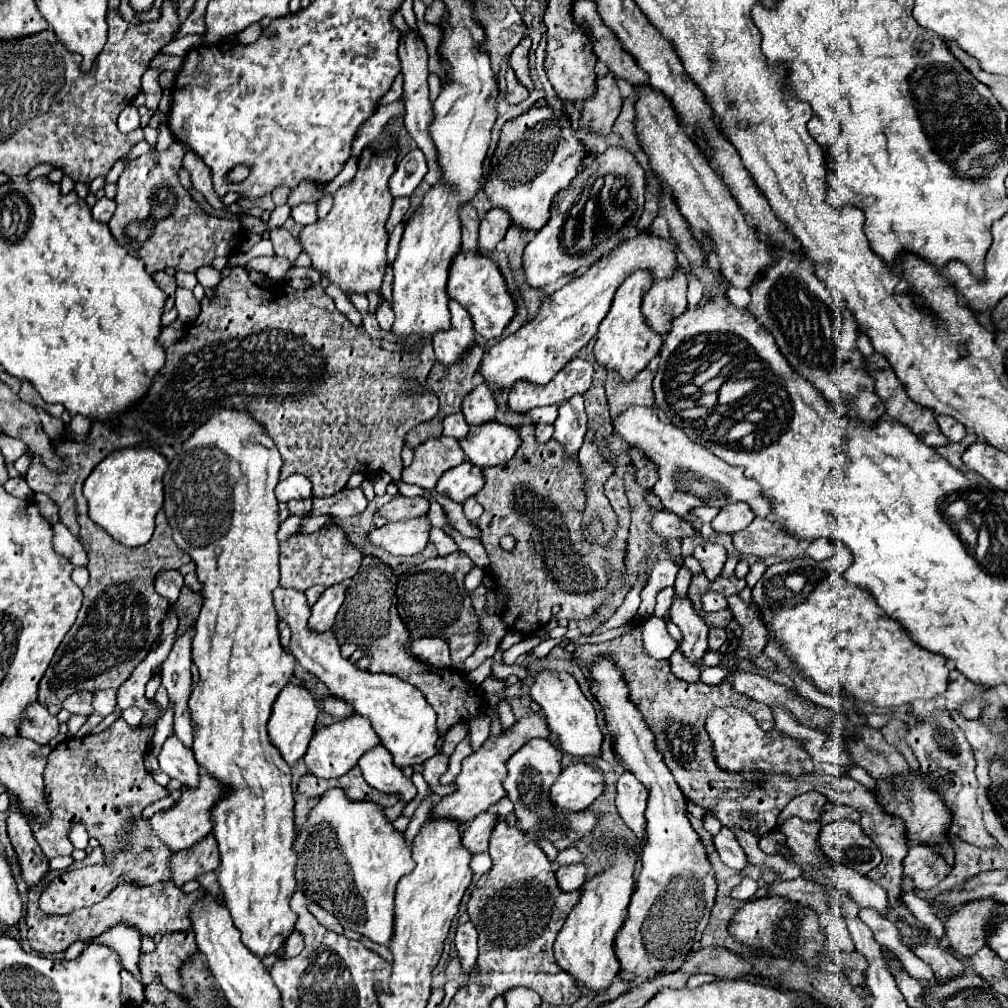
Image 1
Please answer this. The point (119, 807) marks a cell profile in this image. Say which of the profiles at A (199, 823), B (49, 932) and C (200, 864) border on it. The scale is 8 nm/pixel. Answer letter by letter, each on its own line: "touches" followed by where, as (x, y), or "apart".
A: touches (159, 836)
B: touches (106, 896)
C: touches (169, 862)

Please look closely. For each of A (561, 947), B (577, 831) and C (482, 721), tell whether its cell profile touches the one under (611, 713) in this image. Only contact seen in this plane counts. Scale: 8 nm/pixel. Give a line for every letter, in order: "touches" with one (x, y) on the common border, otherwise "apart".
A: touches (626, 913)
B: apart
C: apart

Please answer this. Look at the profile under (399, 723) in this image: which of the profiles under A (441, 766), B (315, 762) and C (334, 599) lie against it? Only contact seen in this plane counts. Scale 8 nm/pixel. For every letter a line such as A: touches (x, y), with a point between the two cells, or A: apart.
A: touches (429, 758)
B: touches (370, 724)
C: touches (310, 629)

